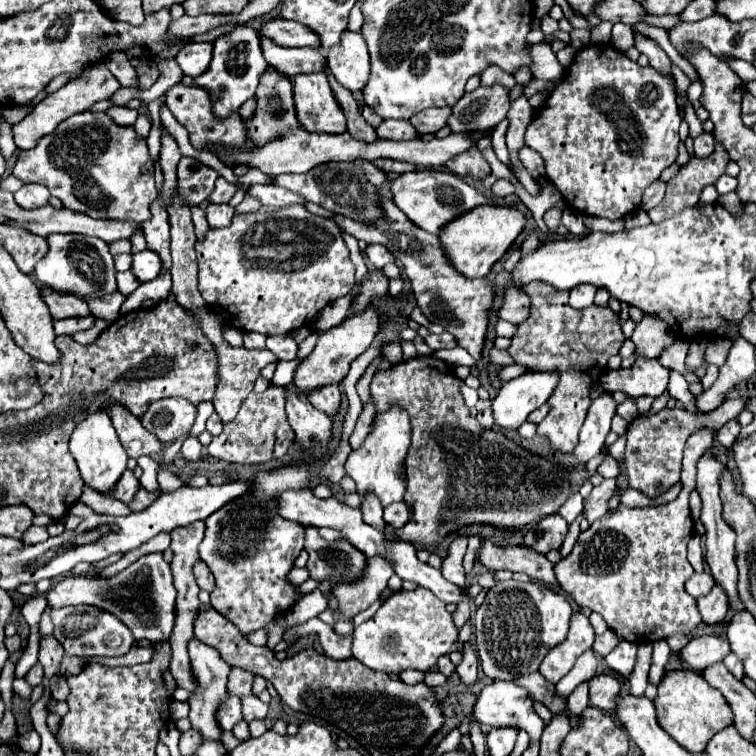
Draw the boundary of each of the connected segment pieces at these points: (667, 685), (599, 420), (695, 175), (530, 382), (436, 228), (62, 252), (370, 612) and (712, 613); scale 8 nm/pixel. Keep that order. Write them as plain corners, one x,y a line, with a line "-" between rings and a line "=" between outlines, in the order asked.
676,670
668,672
662,682
658,684
658,696
654,700
656,706
656,718
658,724
688,752
698,754
704,752
708,740
730,726
734,720
734,714
728,706
728,702
722,698
718,690
708,686
708,682
698,674
690,670
=
604,392
596,400
592,400
584,426
580,430
580,442
574,450
574,456
580,462
588,462
592,456
600,454
600,450
604,448
604,438
610,432
610,420
614,418
614,414
616,402
610,392
=
716,144
716,150
708,158
690,158
686,166
680,168
680,172
668,182
668,194
664,202
660,202
656,208
648,212
652,222
662,222
668,216
674,216
684,206
694,206
700,200
700,192
704,186
714,184
726,170
728,154
724,154
724,148
=
526,372
506,382
492,402
494,420
500,428
520,428
528,414
548,402
556,390
560,374
550,372
=
416,170
416,172
406,172
400,174
398,178
390,180
390,188
394,194
394,204
408,216
412,224
418,228
430,232
430,234
440,234
440,230
452,222
454,218
462,216
464,212
480,206
480,204
494,204
494,198
488,198
480,194
474,186
466,184
462,178
450,172
436,172
436,170
=
50,234
48,254
36,264
34,276
42,286
52,286
58,292
72,294
80,300
102,298
118,292
114,258
108,252
108,244
100,238
80,234
=
376,600
372,606
368,606
366,610
362,610
360,614
356,614
356,616
354,616
354,622
352,622
352,624
354,624
354,628
356,628
356,626
360,626
362,622
366,622
368,618
372,618
372,616
374,616
374,612
380,608
380,604
382,604
382,600
=
714,586
706,596
696,598
696,608
702,616
702,622
718,624
718,622
724,622
728,614
728,598
718,586

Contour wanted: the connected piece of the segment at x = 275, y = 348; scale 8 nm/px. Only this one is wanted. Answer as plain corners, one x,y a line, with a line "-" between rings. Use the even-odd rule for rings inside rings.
268,336
266,348
278,356
278,360
294,360
296,358
296,340
288,336

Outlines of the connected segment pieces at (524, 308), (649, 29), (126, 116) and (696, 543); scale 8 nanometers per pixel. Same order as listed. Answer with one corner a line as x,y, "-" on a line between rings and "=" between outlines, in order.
518,286
508,288
504,296
504,306
500,308
498,314
502,320
514,322
514,324
524,322
530,316
530,296
=
645,23
636,24
632,28
635,32
654,39
667,53
670,60
674,62
678,68
682,68
682,70
688,74
688,78
690,78
690,80
694,80
694,78
696,78
696,74
694,74
694,70
692,70
692,64
690,64
686,58
681,57
677,50
672,46
666,29
655,28
=
114,106
108,110
110,118
120,124
120,126
132,126
138,118
138,112
136,110
130,110
130,108
124,108
124,106
=
694,534
692,540
688,542
688,562
692,564
694,570
704,570
704,554
702,554
702,546
700,546
700,536

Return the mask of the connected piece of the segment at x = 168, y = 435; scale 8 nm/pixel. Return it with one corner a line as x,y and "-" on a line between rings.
162,398
152,406
148,406
140,422
162,444
170,444
178,436
190,432
194,418
196,418
196,406
192,402
184,398

